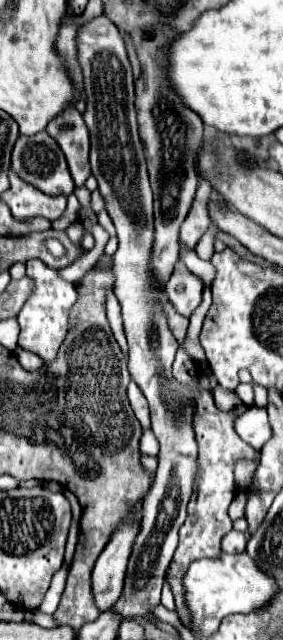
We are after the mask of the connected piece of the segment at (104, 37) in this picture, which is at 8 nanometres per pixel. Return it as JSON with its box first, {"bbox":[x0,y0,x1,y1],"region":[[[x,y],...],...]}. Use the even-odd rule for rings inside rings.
{"bbox":[77,16,197,624],"region":[[[99,16],[77,30],[77,60],[85,78],[87,108],[83,120],[91,132],[91,170],[99,182],[107,212],[117,228],[119,248],[113,256],[115,296],[121,304],[125,336],[129,342],[129,374],[145,394],[151,408],[151,428],[161,444],[159,466],[153,486],[145,496],[145,514],[141,518],[141,534],[133,544],[121,598],[111,610],[123,618],[145,618],[155,624],[153,608],[161,602],[163,578],[177,548],[177,532],[187,516],[193,478],[197,470],[197,442],[191,428],[195,402],[191,392],[171,376],[171,364],[177,352],[177,340],[167,328],[163,314],[165,292],[151,280],[149,258],[153,248],[153,194],[149,188],[143,144],[137,134],[133,74],[121,32],[109,18]]]}

